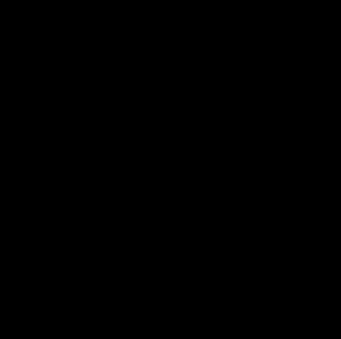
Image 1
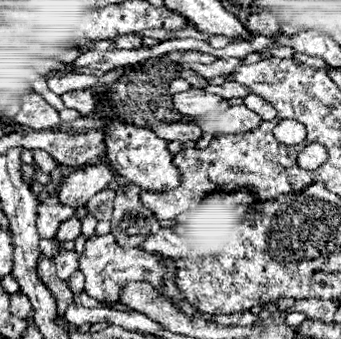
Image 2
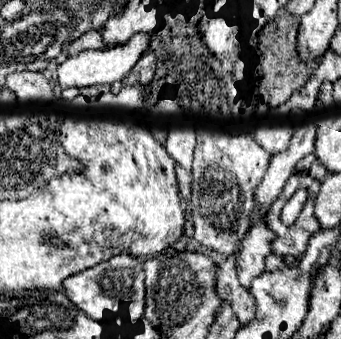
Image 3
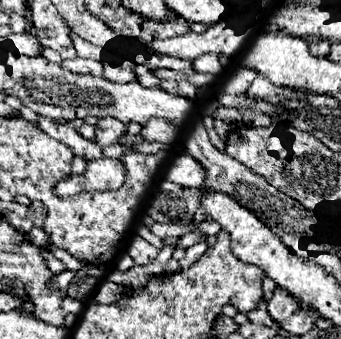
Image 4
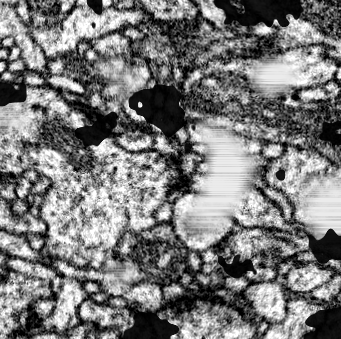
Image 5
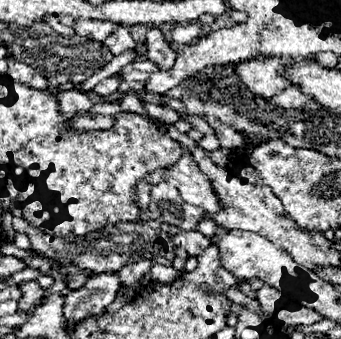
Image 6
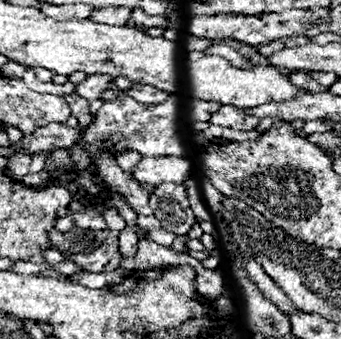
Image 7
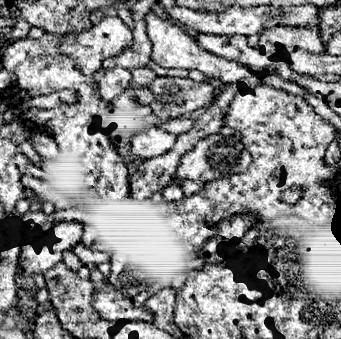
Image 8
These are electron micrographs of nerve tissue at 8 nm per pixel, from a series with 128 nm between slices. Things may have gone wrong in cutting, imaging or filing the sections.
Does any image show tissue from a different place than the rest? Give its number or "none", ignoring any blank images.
3

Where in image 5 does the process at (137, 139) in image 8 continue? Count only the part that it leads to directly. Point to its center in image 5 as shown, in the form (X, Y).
(299, 69)

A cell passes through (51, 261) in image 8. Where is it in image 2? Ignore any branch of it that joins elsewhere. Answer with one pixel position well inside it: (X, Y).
(76, 190)

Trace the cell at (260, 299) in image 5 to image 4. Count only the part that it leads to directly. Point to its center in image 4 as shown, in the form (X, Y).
(251, 332)

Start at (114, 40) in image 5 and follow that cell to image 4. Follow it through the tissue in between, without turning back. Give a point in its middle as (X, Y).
(78, 65)

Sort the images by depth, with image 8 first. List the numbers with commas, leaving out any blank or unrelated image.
8, 2, 7, 4, 6, 5

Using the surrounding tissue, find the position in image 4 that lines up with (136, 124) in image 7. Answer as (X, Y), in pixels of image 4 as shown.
(140, 176)

